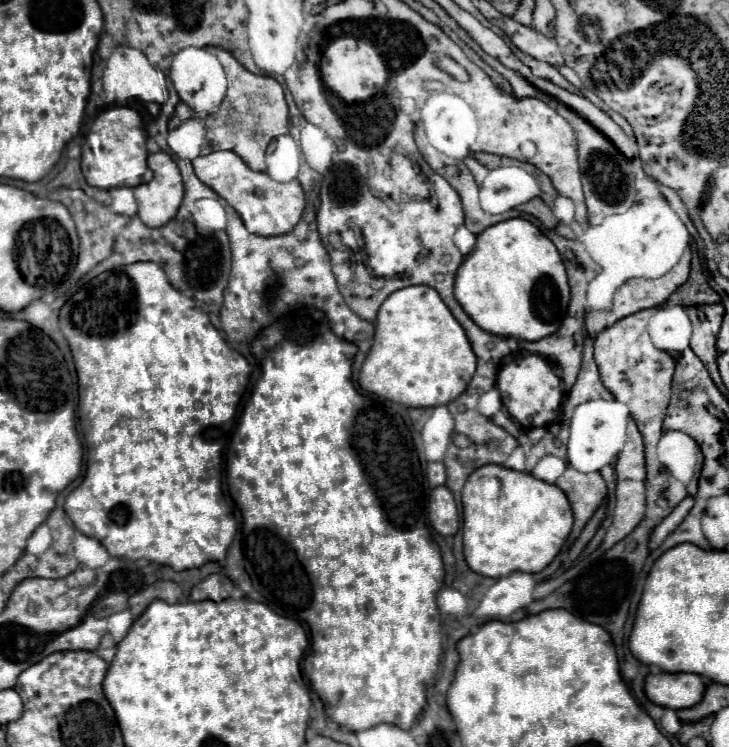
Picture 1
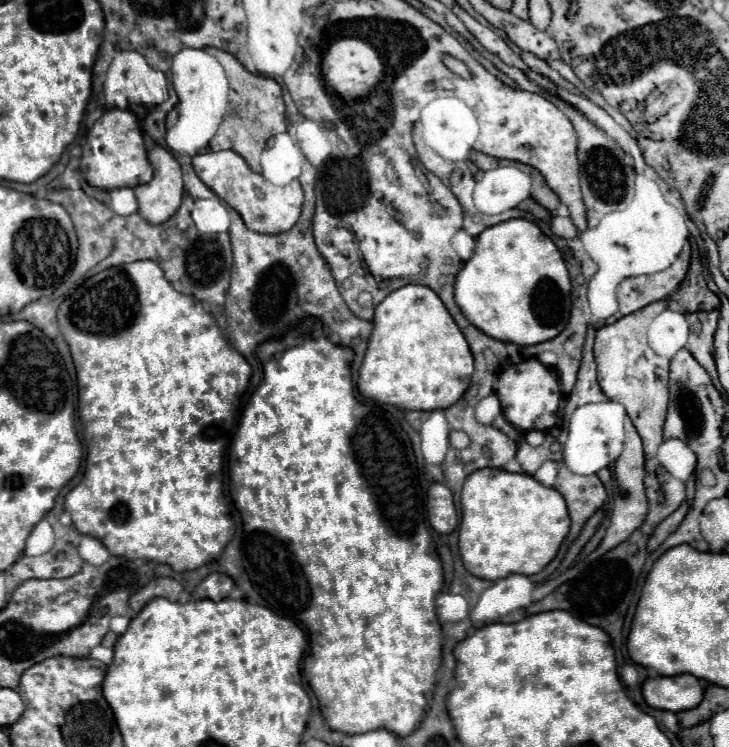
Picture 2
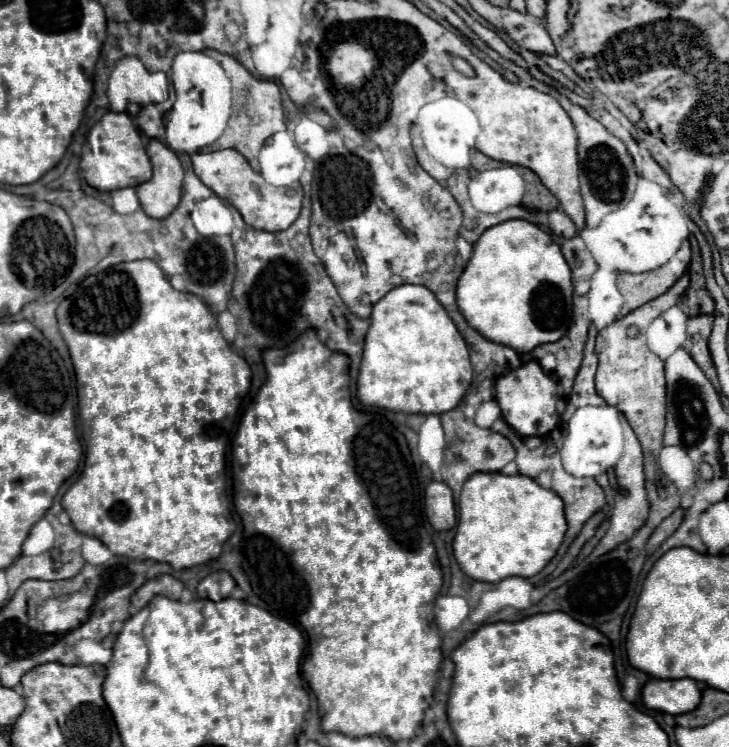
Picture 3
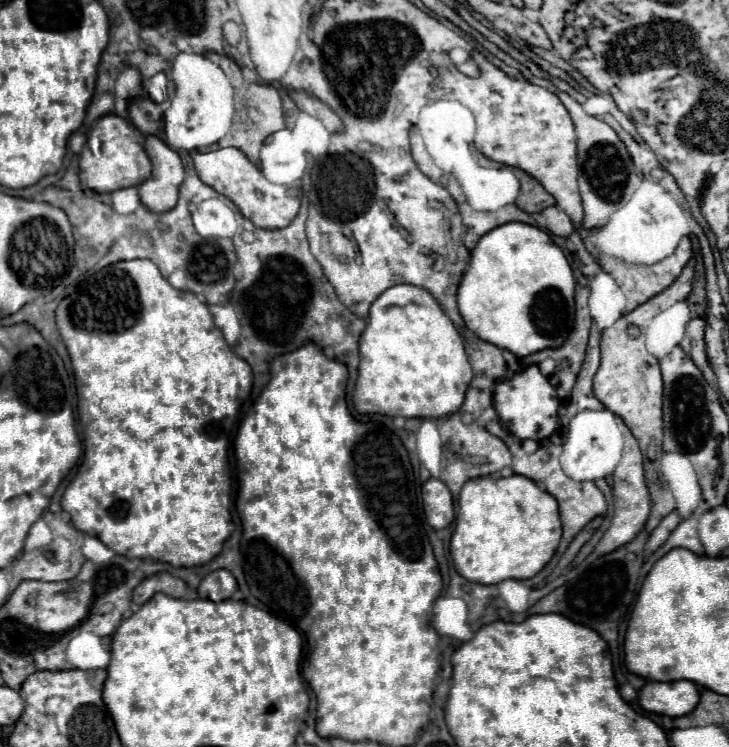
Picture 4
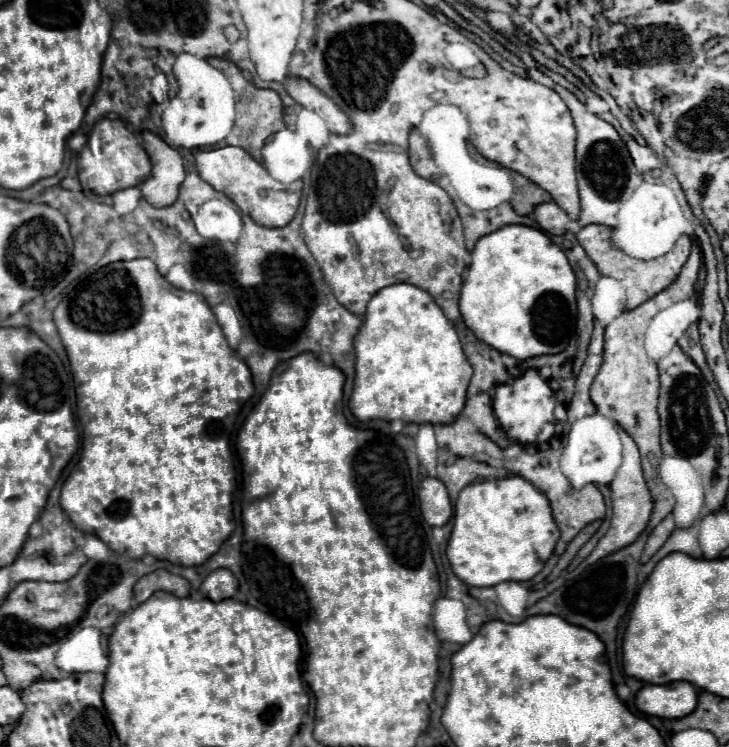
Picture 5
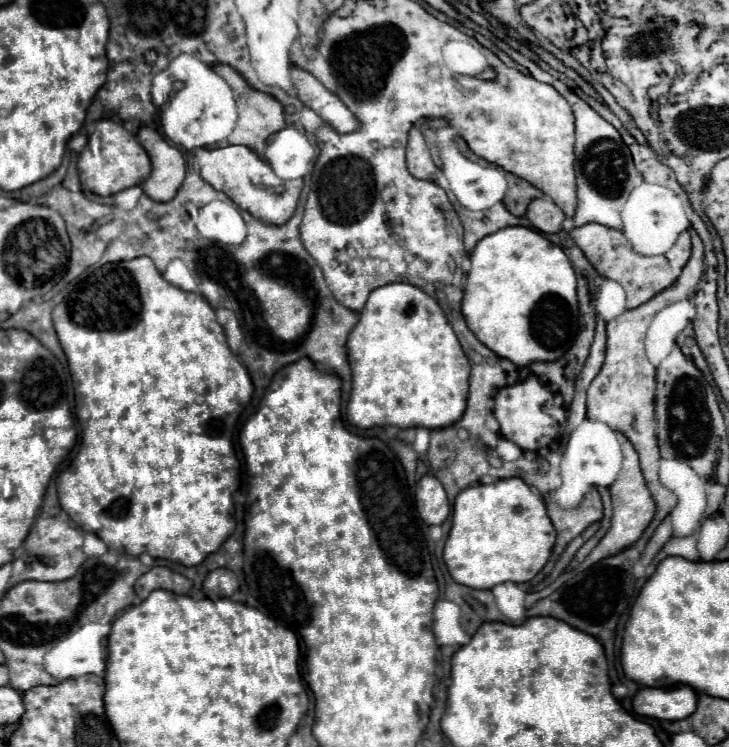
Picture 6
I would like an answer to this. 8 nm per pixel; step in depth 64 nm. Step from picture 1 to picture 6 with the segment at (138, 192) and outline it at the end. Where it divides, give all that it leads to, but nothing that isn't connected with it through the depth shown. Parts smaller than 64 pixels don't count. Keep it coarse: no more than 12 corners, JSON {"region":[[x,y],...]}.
{"region":[[142,126],[138,140],[152,172],[144,192],[156,202],[176,196],[184,155],[156,128]]}

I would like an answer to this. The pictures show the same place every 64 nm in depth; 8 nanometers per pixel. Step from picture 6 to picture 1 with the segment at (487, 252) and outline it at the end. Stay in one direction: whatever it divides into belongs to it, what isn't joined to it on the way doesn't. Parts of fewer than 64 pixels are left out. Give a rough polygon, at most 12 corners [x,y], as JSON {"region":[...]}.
{"region":[[512,218],[478,234],[454,296],[486,332],[536,342],[570,286]]}

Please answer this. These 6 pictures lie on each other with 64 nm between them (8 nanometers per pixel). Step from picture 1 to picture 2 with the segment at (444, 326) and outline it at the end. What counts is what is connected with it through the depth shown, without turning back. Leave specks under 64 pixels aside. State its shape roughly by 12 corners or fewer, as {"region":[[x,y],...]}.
{"region":[[428,286],[374,310],[358,392],[450,408],[474,358]]}

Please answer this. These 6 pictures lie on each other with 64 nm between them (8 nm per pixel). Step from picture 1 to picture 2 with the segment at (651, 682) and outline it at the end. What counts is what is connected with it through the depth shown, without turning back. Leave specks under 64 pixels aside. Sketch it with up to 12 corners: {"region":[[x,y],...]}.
{"region":[[656,676],[642,684],[648,706],[682,712],[700,704],[696,676]]}

